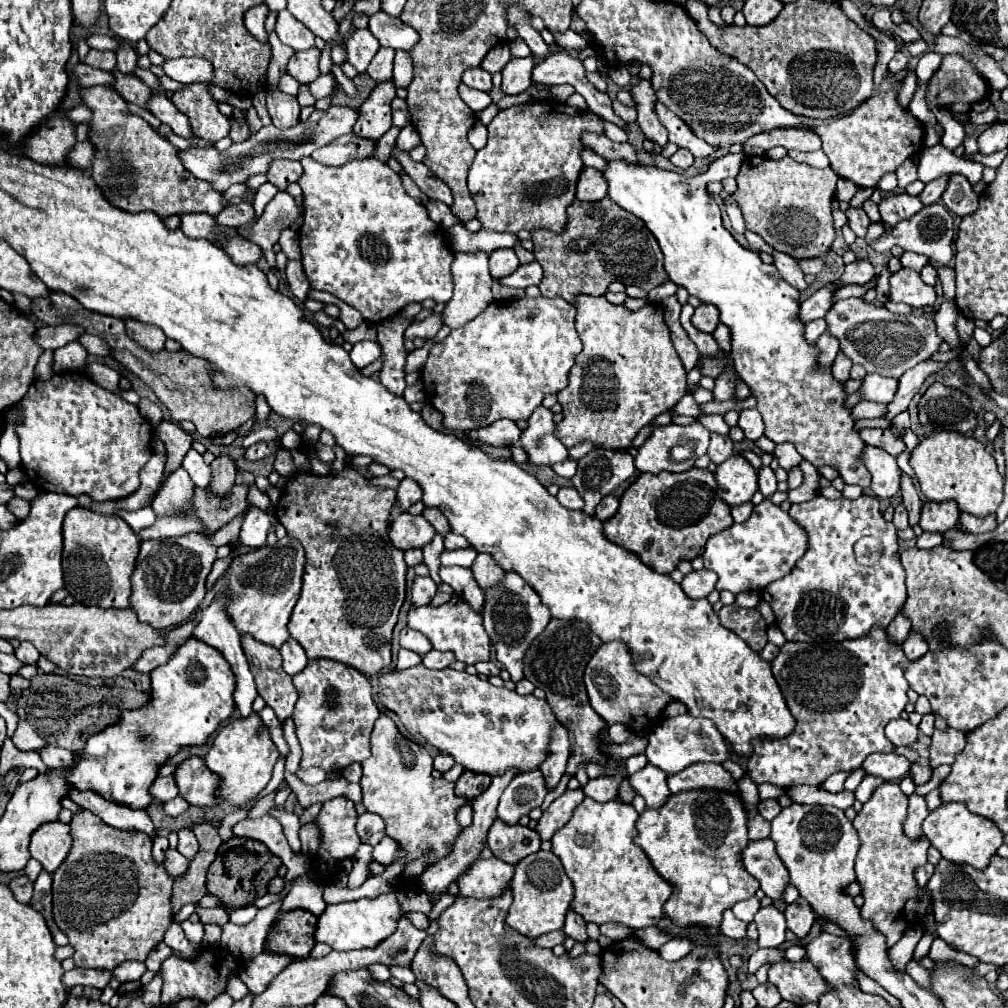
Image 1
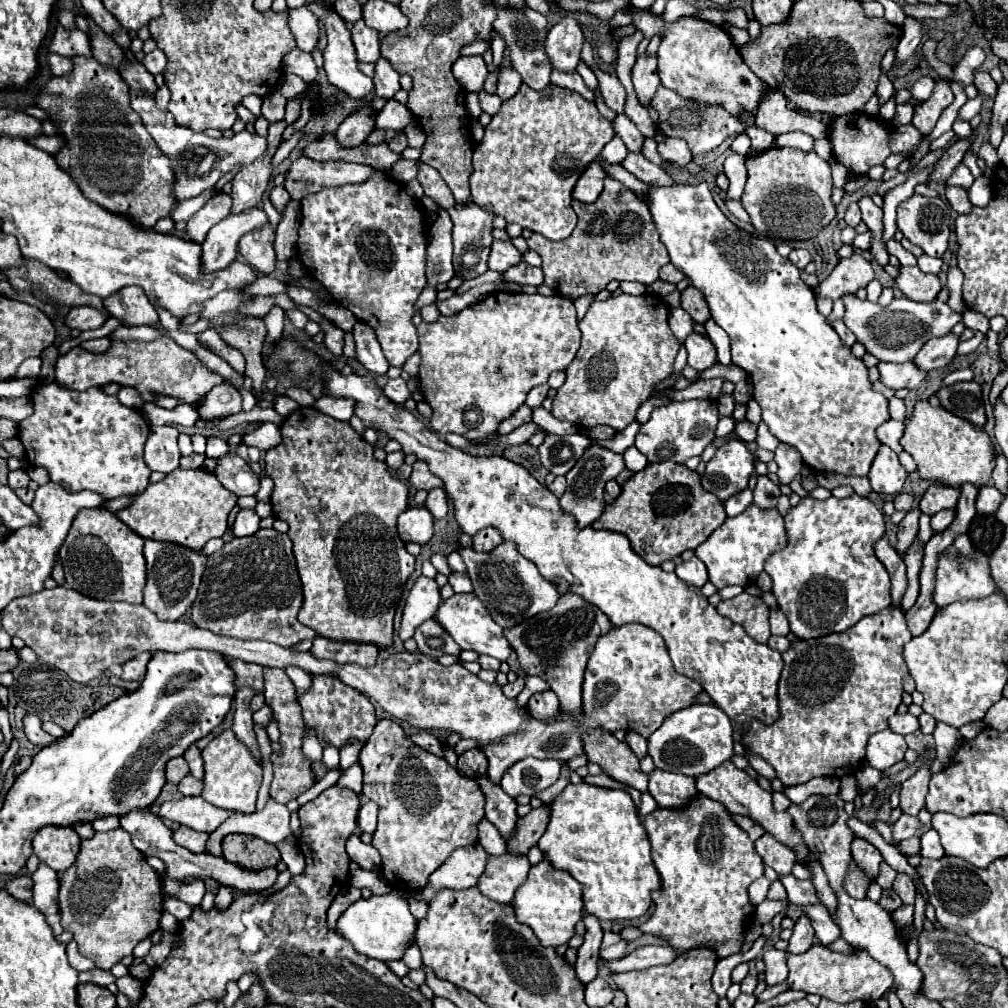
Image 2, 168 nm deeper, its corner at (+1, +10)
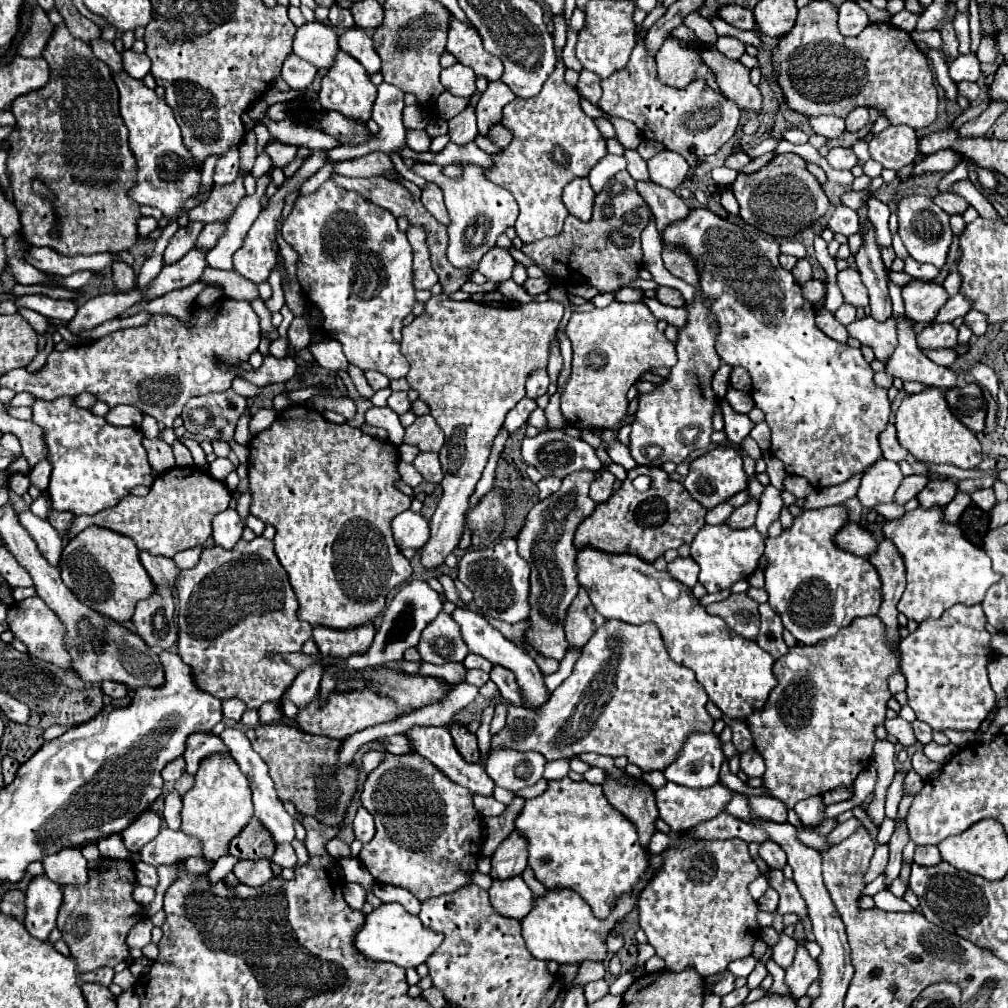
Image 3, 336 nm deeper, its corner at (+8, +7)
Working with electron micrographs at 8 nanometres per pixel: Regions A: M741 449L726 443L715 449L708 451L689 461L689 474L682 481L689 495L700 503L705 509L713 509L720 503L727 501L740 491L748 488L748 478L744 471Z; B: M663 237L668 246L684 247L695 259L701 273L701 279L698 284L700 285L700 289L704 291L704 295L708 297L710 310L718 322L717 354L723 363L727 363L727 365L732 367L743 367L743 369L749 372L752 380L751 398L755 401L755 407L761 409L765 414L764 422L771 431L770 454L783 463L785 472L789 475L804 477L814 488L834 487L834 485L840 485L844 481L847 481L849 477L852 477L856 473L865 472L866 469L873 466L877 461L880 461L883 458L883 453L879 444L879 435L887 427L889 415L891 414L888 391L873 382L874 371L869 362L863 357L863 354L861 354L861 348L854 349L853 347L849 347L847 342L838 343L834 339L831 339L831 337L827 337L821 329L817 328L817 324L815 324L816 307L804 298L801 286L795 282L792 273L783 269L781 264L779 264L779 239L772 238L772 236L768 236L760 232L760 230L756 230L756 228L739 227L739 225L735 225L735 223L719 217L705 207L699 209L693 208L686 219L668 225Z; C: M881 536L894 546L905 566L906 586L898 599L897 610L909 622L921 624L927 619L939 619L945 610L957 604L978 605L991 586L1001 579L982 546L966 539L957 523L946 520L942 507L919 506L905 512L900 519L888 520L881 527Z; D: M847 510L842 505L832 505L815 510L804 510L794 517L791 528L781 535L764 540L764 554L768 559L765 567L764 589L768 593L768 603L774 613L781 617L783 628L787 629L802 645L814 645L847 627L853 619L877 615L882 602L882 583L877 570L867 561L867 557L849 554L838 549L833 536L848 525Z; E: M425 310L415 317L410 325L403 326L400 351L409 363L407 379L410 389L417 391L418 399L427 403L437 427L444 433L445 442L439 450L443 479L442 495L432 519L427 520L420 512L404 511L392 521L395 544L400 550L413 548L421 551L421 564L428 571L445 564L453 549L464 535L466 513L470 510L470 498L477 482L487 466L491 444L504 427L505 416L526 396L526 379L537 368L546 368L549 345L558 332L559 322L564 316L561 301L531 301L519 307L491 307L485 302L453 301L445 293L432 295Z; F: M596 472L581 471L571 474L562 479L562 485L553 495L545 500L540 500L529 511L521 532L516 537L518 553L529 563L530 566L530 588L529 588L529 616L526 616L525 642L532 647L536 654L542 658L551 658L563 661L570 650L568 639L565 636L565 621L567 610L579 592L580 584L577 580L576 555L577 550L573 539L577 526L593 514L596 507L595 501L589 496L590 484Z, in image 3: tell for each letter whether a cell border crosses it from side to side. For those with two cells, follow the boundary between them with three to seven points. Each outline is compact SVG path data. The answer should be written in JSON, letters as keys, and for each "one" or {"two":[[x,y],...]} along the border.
{"A":"one","B":"one","C":"one","D":"one","E":{"two":[[430,521],[428,538],[420,550]]},"F":"one"}

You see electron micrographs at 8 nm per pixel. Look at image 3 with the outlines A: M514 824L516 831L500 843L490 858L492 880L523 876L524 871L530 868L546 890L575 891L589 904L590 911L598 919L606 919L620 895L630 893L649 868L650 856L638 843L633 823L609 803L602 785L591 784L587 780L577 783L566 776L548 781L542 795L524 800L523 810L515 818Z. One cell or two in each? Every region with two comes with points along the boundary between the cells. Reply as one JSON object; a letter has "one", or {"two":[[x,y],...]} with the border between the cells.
{"A":{"two":[[516,831],[525,840],[528,867]]}}

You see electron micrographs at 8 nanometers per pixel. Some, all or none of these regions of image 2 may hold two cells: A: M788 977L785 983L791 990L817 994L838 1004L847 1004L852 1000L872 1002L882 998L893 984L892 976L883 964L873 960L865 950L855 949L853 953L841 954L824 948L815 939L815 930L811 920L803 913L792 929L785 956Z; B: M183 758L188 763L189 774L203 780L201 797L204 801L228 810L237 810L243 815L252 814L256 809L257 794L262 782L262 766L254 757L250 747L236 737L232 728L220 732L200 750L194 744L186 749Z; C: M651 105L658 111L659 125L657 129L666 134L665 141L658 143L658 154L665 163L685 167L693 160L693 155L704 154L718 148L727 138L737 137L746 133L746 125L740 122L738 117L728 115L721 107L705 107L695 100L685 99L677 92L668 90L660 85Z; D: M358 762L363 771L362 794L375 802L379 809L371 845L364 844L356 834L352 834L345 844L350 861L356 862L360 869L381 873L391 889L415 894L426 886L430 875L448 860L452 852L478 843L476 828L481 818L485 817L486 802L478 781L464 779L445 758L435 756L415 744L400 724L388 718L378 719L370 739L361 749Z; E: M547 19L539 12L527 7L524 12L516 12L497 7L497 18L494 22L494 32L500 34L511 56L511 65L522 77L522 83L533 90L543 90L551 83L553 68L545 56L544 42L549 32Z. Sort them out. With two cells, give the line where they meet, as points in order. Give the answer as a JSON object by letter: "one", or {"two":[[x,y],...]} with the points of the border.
{"A":{"two":[[815,941],[804,951],[798,953],[787,952]]},"B":{"two":[[201,750],[200,755],[203,760],[204,769],[203,779]]},"C":{"two":[[666,137],[681,137],[686,142],[687,148],[692,155]]},"D":{"two":[[371,844],[380,856],[379,871]]},"E":"one"}

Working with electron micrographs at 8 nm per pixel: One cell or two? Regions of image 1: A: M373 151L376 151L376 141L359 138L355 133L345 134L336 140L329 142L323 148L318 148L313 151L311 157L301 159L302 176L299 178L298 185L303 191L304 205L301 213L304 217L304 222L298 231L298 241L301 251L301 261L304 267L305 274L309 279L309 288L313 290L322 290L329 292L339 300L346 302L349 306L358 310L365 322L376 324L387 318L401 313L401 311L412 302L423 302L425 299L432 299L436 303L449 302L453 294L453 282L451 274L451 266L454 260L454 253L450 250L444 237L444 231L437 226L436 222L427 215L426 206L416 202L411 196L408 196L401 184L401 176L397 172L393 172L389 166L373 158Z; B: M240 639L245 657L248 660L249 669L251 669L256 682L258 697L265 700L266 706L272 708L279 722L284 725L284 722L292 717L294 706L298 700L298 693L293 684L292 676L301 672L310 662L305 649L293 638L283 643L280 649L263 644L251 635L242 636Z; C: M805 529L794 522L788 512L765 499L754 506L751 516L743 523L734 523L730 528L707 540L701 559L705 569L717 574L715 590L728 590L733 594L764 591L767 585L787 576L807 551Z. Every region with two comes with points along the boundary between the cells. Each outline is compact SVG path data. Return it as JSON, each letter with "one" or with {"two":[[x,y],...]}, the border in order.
{"A":{"two":[[310,157],[321,163],[333,166],[342,165],[352,159],[371,157]]},"B":{"two":[[280,649],[281,667],[291,676]]},"C":"one"}

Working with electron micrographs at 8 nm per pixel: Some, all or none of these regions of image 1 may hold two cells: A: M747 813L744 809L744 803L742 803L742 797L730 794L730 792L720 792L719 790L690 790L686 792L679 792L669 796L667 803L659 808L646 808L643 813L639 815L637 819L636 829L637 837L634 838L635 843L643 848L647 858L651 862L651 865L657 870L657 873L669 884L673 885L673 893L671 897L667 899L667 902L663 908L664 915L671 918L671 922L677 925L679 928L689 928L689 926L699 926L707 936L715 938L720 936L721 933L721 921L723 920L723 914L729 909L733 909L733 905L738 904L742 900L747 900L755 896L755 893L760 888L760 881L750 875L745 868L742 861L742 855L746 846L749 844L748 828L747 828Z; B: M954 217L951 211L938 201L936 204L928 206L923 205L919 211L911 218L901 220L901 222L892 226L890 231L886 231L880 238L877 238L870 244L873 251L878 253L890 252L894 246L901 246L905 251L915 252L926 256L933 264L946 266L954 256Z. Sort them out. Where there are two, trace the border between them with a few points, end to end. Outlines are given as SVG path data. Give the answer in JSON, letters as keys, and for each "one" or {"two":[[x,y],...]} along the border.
{"A":"one","B":"one"}

